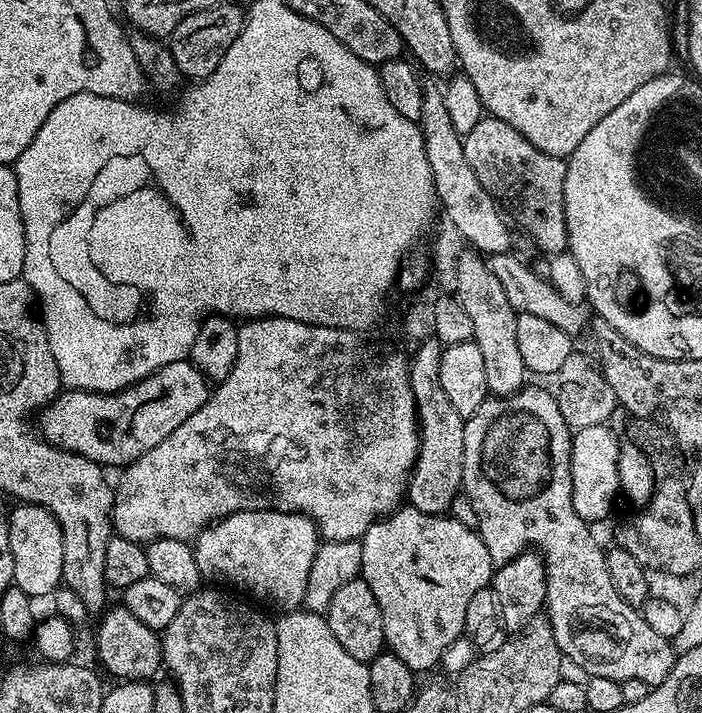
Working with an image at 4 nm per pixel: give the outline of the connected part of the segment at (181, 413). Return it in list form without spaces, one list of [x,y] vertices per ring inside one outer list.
[[[185,358],[178,362],[170,362],[162,366],[154,374],[142,378],[137,384],[131,384],[120,392],[82,392],[79,390],[64,390],[47,404],[39,413],[39,431],[48,443],[55,448],[67,452],[82,454],[82,458],[90,458],[90,462],[103,466],[105,469],[123,469],[133,464],[146,450],[154,450],[158,442],[164,441],[194,410],[202,410],[202,406],[210,395],[210,381],[192,365],[191,359]]]

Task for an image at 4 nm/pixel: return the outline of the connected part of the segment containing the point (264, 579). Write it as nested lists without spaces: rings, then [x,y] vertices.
[[[235,512],[227,516],[225,520],[218,520],[215,524],[209,524],[207,528],[203,528],[200,535],[194,541],[194,551],[196,553],[196,561],[198,562],[198,570],[205,581],[220,582],[216,580],[225,580],[229,584],[225,584],[229,589],[235,590],[240,594],[247,594],[257,605],[263,606],[268,610],[277,608],[277,613],[283,614],[286,612],[295,612],[303,605],[304,594],[306,592],[306,578],[309,577],[310,566],[314,566],[314,554],[321,543],[322,537],[316,530],[316,524],[301,515],[300,512]]]

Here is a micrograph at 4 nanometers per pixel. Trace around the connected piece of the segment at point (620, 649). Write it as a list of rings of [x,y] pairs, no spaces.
[[[525,386],[520,391],[513,394],[510,398],[489,398],[482,402],[482,406],[478,406],[478,410],[473,416],[467,417],[464,421],[464,482],[462,485],[463,495],[468,497],[469,502],[474,506],[474,510],[478,513],[477,529],[482,538],[482,542],[486,546],[486,550],[490,550],[490,558],[492,559],[493,565],[499,566],[510,562],[518,554],[529,551],[529,549],[535,550],[544,557],[544,568],[548,572],[548,598],[546,601],[546,615],[549,622],[552,624],[554,639],[560,647],[563,659],[572,660],[578,666],[582,667],[583,670],[588,672],[589,676],[597,676],[598,678],[614,678],[615,680],[621,681],[626,678],[639,678],[640,681],[646,682],[649,686],[655,686],[663,682],[665,678],[670,674],[673,664],[676,662],[677,653],[674,651],[673,641],[667,636],[657,634],[655,630],[650,630],[650,626],[645,622],[643,615],[637,609],[631,608],[625,600],[622,598],[622,594],[618,594],[618,590],[614,590],[614,582],[610,582],[610,570],[606,570],[606,558],[604,557],[605,549],[600,548],[598,541],[592,537],[589,521],[578,518],[578,514],[574,510],[574,502],[572,501],[572,479],[570,478],[570,450],[572,449],[572,437],[574,435],[573,429],[569,428],[566,420],[562,418],[562,413],[558,410],[558,402],[556,401],[555,395],[551,391],[547,392],[544,388],[531,388],[531,386]]]

